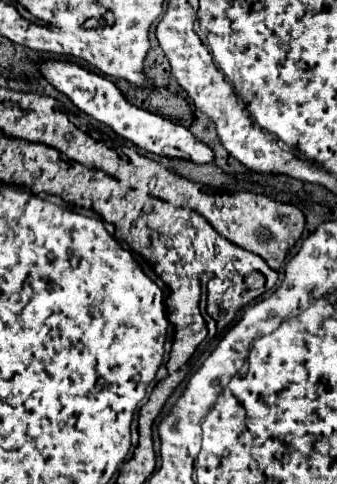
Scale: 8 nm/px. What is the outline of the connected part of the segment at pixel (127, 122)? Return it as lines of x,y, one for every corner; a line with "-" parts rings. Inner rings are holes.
48,60
46,64
42,64
42,76
62,94
66,94
82,112
86,112
88,116
100,120
102,124
110,126
118,136
134,142
136,146
140,146
142,150
160,154
160,156
172,156
172,158
184,158
184,160
192,160
198,164
204,162
212,162
214,154
212,150
202,144
200,140
194,138
194,134
190,130
186,130
180,124
174,124
172,120
152,114
148,110
136,108
134,104
130,104
124,94
118,90
118,86
100,76
94,74
86,68
82,68
76,62
66,62
66,60

